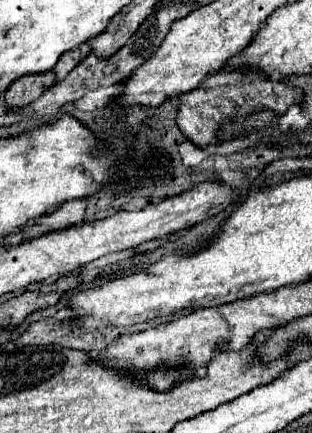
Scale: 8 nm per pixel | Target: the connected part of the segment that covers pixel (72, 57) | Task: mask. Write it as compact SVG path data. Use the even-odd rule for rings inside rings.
M76 48L76 50L68 50L66 54L62 54L60 56L60 60L56 62L56 66L54 66L54 72L56 72L56 80L62 80L78 62L80 62L80 56L82 56L82 52L80 52L80 48Z

